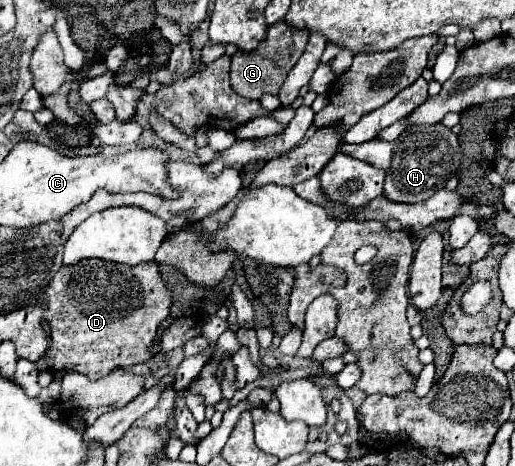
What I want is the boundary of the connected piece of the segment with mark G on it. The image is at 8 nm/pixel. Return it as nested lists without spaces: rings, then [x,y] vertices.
[[[284,19],[270,25],[268,39],[264,39],[258,51],[252,53],[236,51],[236,55],[232,57],[232,71],[230,71],[232,89],[246,99],[260,99],[264,93],[278,95],[290,67],[294,67],[294,63],[300,59],[306,43],[308,43],[306,29],[292,29]]]

